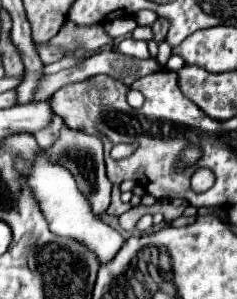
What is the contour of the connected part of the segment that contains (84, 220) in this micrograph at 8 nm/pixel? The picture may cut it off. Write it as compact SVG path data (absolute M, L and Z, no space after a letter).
M39 153L35 157L33 167L27 167L21 159L17 159L17 169L19 169L19 173L25 173L25 179L27 179L29 187L33 189L33 193L37 195L41 209L49 221L49 229L55 235L71 237L71 239L85 243L101 259L101 263L105 263L117 255L117 251L121 249L125 239L121 237L121 233L117 233L115 229L111 229L109 225L105 225L103 221L99 221L93 215L89 203L85 203L85 197L81 195L81 191L77 191L77 183L73 179L73 175L69 175L69 171L65 167L61 167L59 163L47 163L47 159L43 159Z

